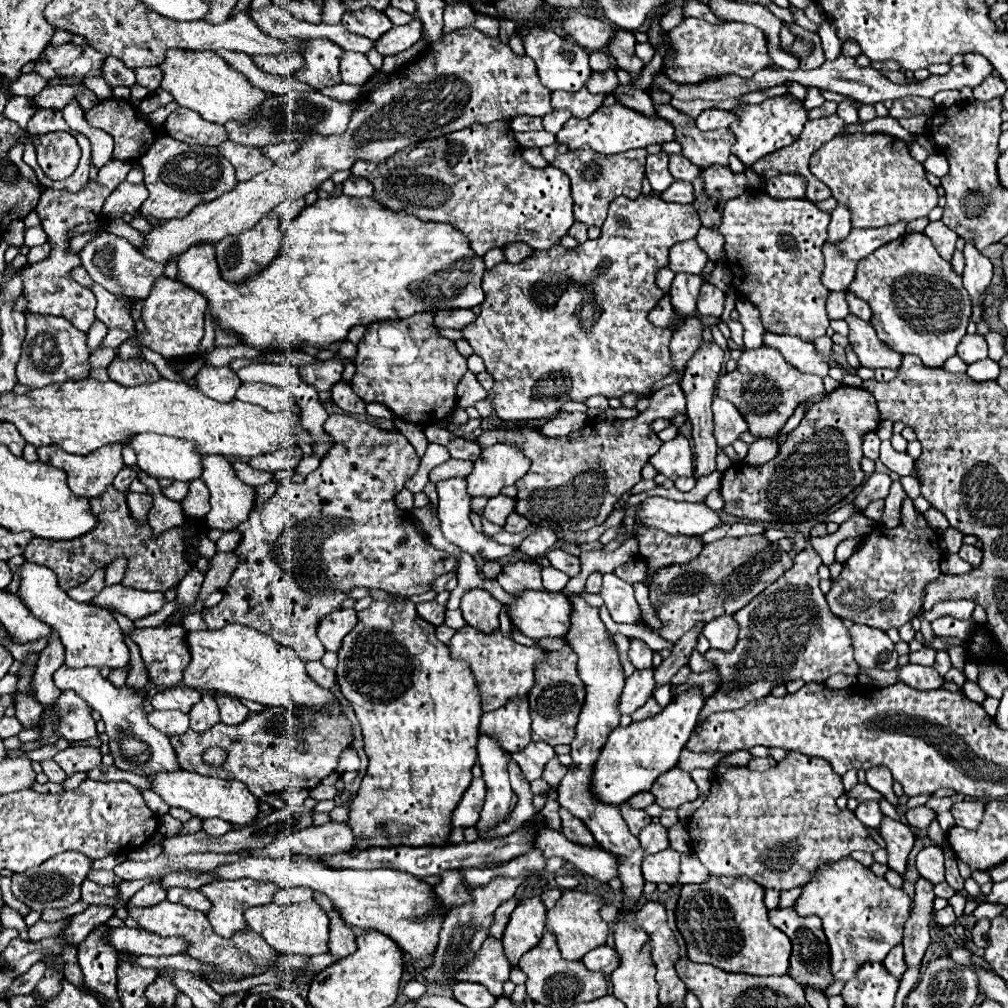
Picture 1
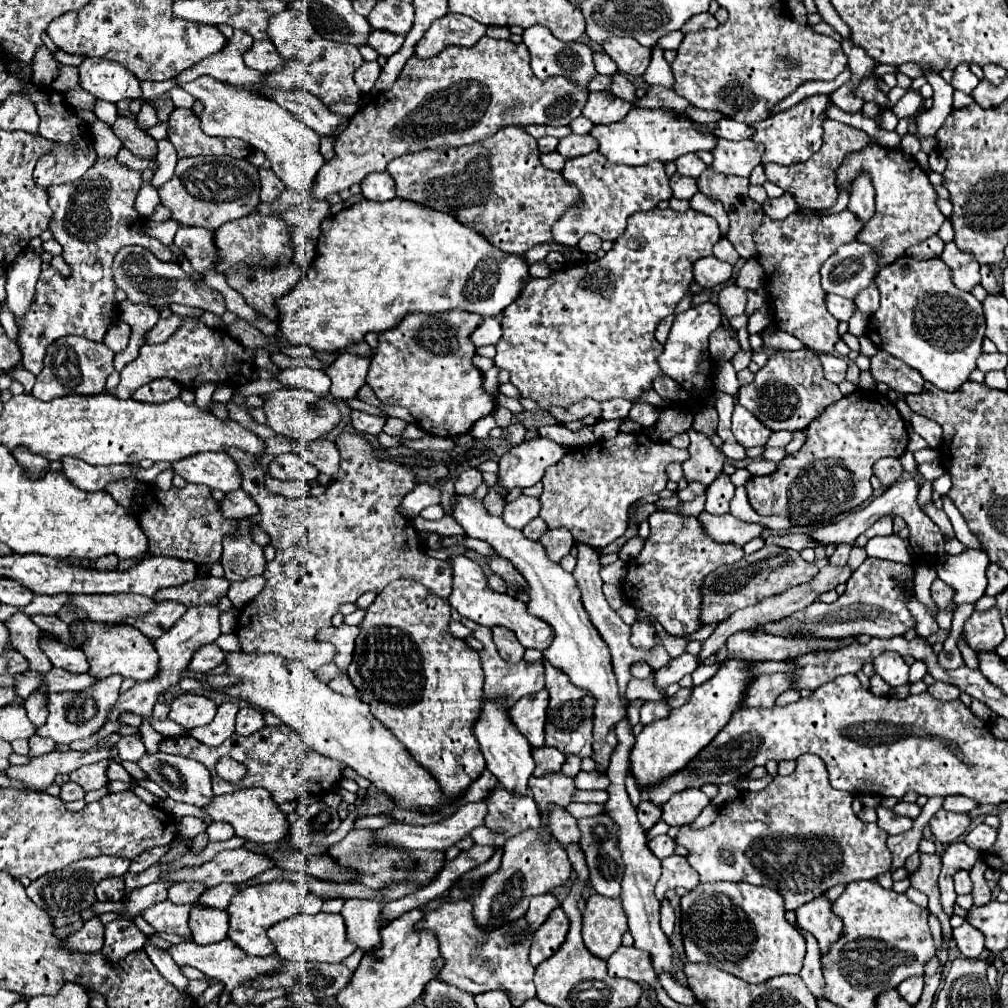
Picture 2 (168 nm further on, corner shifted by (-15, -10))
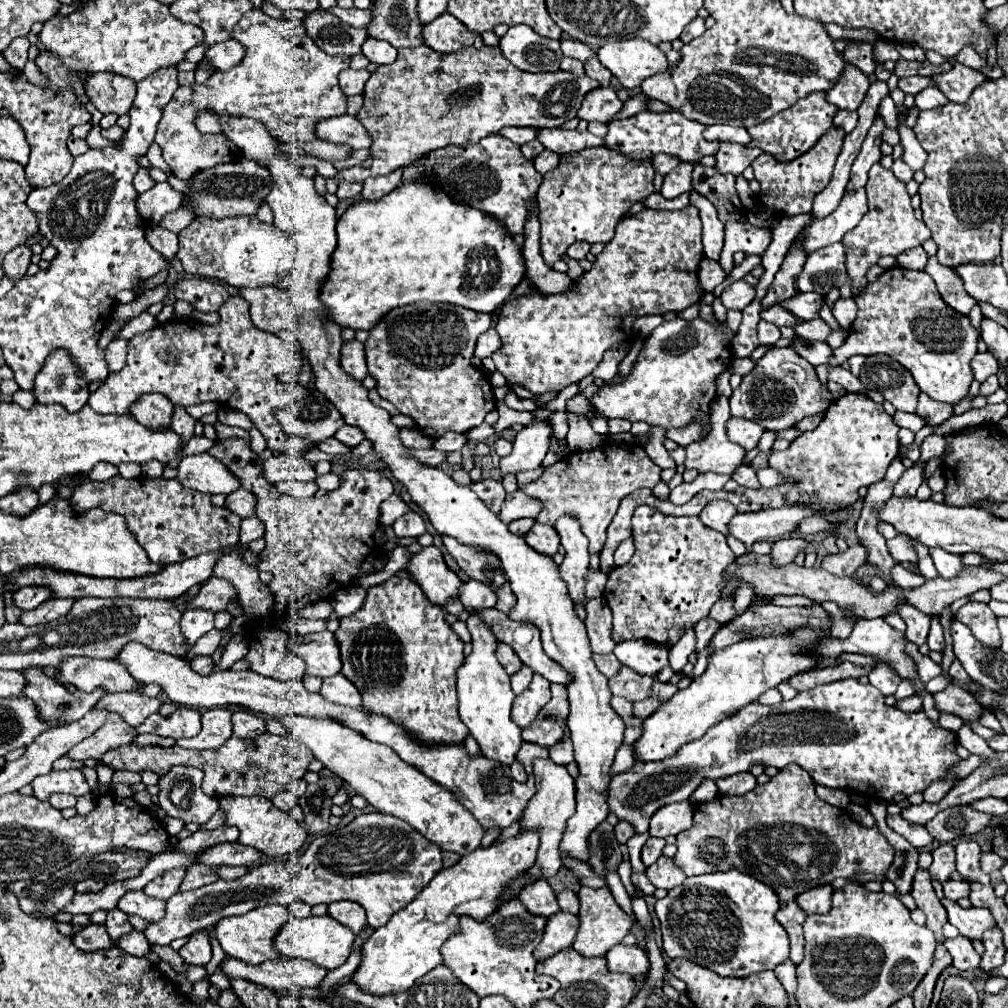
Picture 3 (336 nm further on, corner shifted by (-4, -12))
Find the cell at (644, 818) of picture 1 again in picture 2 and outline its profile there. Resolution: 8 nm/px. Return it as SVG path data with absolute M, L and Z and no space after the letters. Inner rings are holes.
M658 835L658 837L654 837L654 839L648 843L650 851L652 851L660 861L674 853L674 845L676 845L674 839L670 839L668 835Z

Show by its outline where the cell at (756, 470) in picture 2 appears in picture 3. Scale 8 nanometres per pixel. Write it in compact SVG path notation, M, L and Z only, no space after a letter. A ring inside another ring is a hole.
M771 467L757 469L755 473L757 473L757 479L759 479L761 487L775 487L775 485L783 483L783 477L781 477L781 475L779 475L775 469L771 469Z

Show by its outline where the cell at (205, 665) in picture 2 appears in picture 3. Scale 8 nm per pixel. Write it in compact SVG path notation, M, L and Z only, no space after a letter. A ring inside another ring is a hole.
M197 655L193 661L191 661L191 667L193 671L197 671L199 675L209 675L213 671L213 659L209 655Z

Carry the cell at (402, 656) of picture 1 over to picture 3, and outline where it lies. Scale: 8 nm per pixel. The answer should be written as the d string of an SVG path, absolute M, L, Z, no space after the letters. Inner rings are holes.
M397 579L369 587L363 607L341 619L335 637L341 647L341 673L359 689L363 697L363 711L367 715L383 715L393 723L401 725L413 739L423 745L463 745L467 727L461 723L457 713L457 669L465 661L463 641L455 635L443 617L443 611L429 603L423 589L413 579Z

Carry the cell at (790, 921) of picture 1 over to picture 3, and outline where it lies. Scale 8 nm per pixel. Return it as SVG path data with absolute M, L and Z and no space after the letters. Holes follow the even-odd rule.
M815 887L797 895L797 905L805 915L825 915L831 909L831 887Z

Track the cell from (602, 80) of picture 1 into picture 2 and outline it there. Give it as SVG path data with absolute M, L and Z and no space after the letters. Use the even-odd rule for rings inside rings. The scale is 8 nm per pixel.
M596 75L594 79L590 79L588 89L590 89L590 91L608 91L608 89L610 89L610 79L608 79L608 75Z

